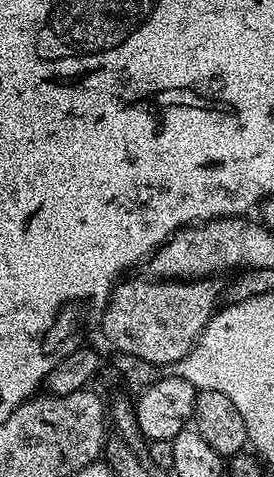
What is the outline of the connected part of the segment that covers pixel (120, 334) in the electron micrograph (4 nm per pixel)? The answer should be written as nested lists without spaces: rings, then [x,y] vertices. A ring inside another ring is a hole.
[[[123,279],[111,290],[103,312],[103,337],[116,353],[137,355],[156,367],[178,366],[191,357],[203,329],[221,305],[221,287],[215,279]]]

